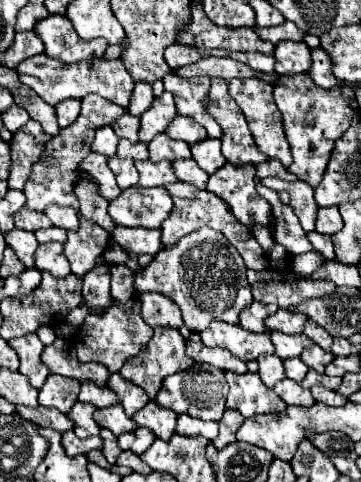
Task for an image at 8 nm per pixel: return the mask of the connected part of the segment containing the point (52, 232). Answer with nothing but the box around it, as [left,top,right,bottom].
[34,226,66,244]

